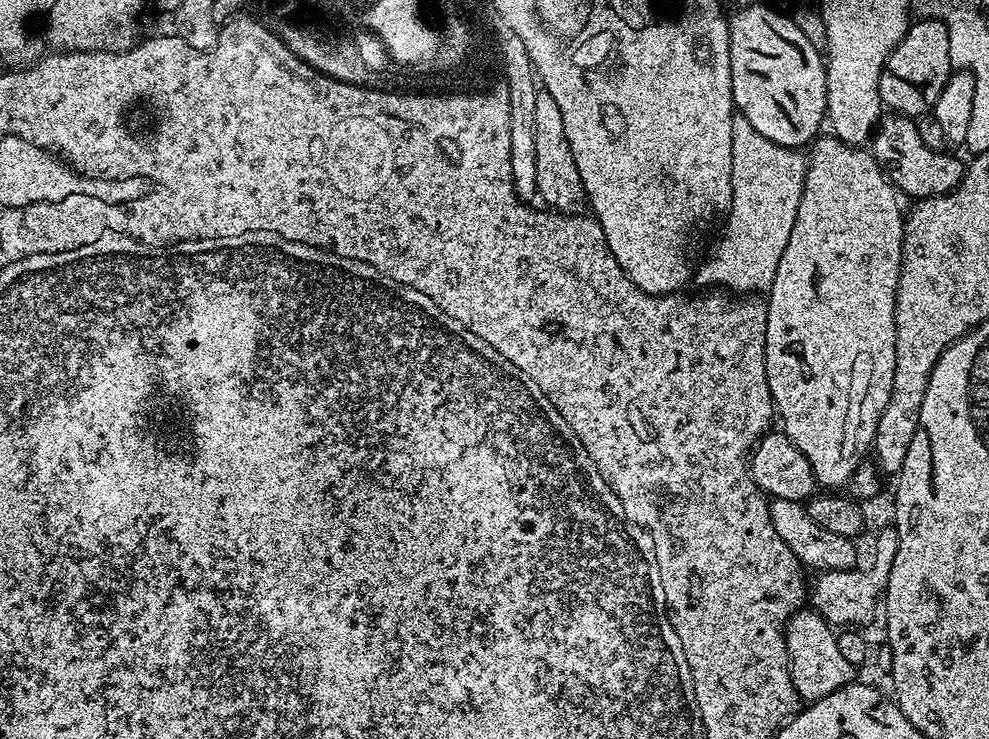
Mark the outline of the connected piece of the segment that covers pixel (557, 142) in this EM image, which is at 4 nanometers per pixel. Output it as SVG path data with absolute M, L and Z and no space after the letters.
M540 90L537 94L535 103L535 169L537 171L536 191L539 199L544 199L549 209L555 210L560 214L568 214L585 199L582 178L578 174L578 166L574 166L574 154L570 154L570 142L566 142L566 126L562 122L562 110L558 110L558 102L550 98L550 94L545 90Z

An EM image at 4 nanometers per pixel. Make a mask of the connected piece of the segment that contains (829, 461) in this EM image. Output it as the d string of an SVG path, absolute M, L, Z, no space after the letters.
M821 134L816 137L810 148L810 159L808 161L808 169L806 170L806 182L802 190L802 202L798 202L798 218L794 218L794 230L790 230L790 242L786 242L786 250L782 250L782 258L778 261L778 270L774 274L774 282L766 293L766 303L768 305L768 313L766 314L766 350L764 351L764 361L766 362L766 382L770 386L770 394L775 411L778 413L778 420L782 425L782 431L792 440L794 446L802 454L806 456L806 461L812 467L812 473L816 476L817 485L826 487L828 490L840 490L840 488L851 481L852 476L865 463L867 454L873 447L876 439L876 431L878 430L878 418L882 418L882 410L886 410L886 402L890 402L890 390L894 386L894 358L896 357L896 323L894 322L894 314L896 313L896 291L898 290L898 278L900 277L900 267L902 266L902 246L904 245L904 221L905 213L900 212L900 200L897 189L894 187L891 179L886 175L885 169L879 160L872 155L871 151L865 150L860 146L853 146L842 142L836 136L831 134Z

